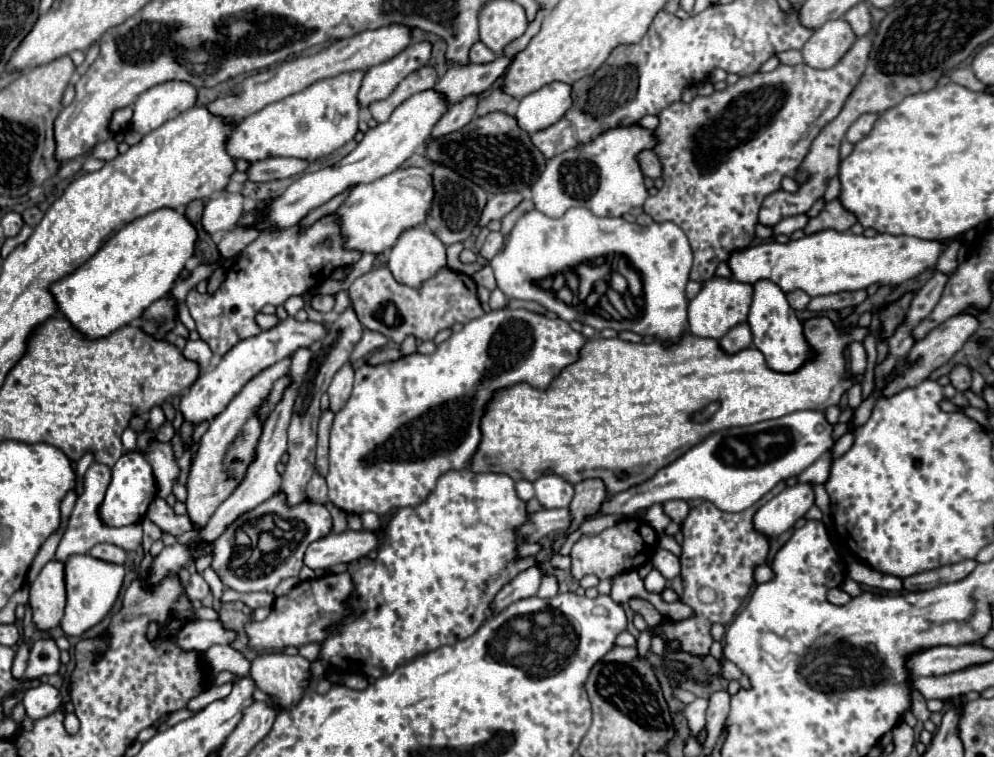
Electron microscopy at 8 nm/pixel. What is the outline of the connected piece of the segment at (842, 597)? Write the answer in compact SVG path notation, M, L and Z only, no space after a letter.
M829 589L827 591L827 601L833 605L845 605L845 603L849 603L849 599L851 597L843 589Z

